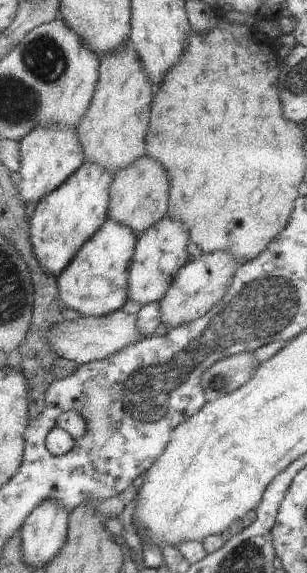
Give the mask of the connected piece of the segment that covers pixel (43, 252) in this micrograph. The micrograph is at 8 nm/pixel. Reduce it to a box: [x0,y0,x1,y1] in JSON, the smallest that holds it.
[30,161,114,277]

